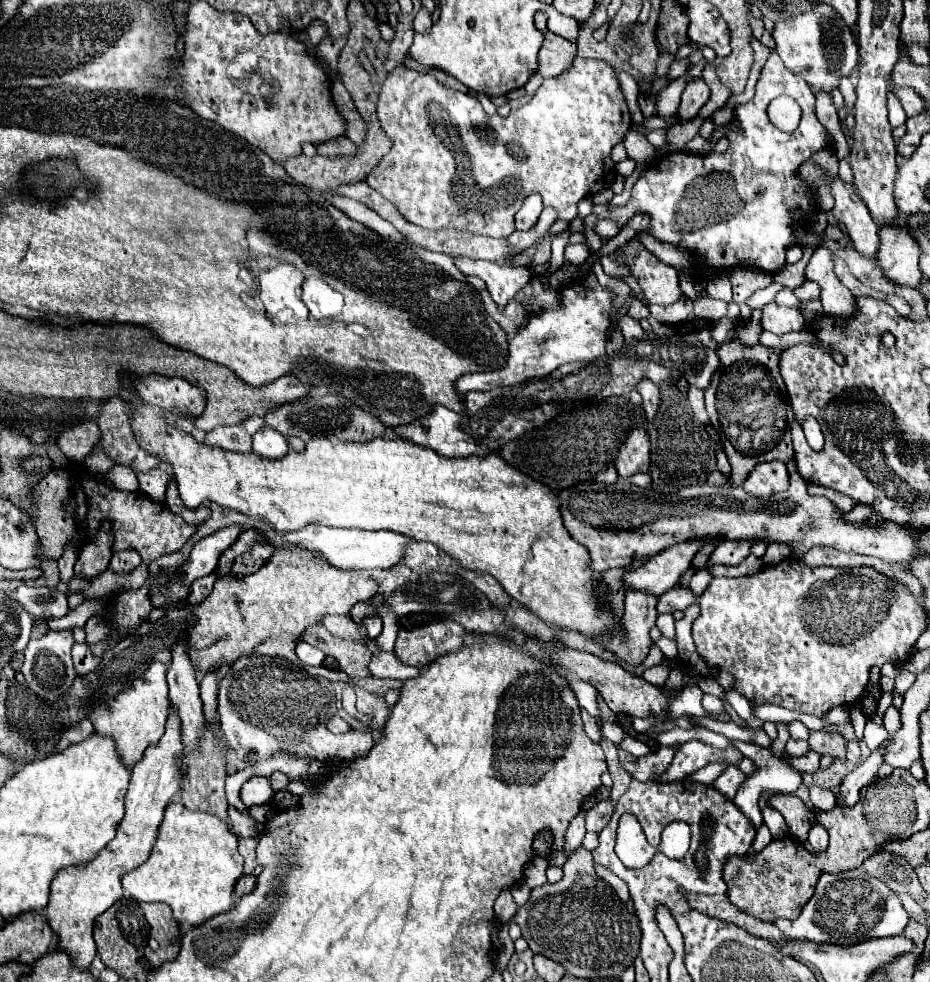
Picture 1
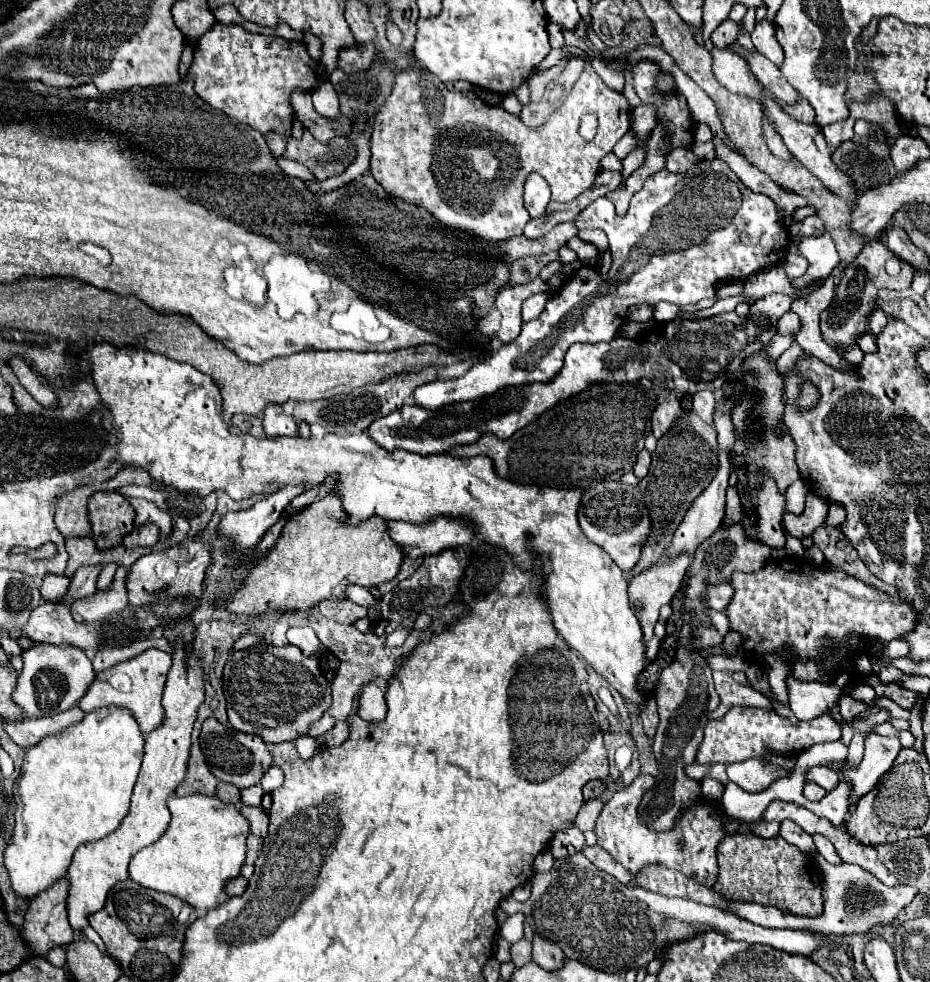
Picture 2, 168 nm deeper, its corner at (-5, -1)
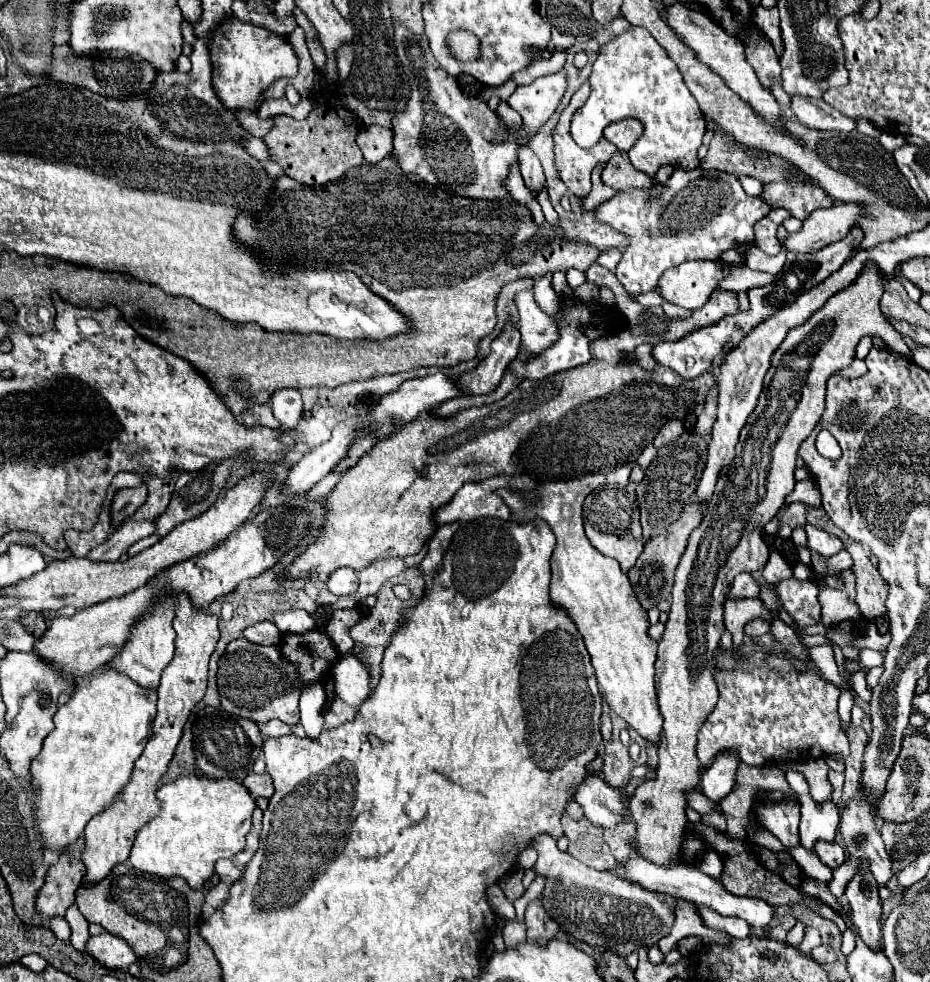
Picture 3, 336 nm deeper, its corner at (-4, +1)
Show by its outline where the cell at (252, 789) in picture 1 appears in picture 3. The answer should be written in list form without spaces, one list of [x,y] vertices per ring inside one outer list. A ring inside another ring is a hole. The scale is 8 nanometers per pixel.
[[[248,773],[246,779],[244,779],[244,785],[248,787],[248,791],[250,791],[254,797],[266,797],[266,799],[270,799],[270,795],[272,795],[272,791],[274,791],[272,779],[270,779],[268,773],[262,773],[262,775]]]

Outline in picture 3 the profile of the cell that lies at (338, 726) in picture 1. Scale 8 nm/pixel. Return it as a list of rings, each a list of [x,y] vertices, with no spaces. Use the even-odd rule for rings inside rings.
[[[270,719],[266,723],[260,723],[258,727],[260,727],[260,733],[266,735],[266,737],[280,737],[280,735],[290,735],[292,733],[292,729],[278,719]]]

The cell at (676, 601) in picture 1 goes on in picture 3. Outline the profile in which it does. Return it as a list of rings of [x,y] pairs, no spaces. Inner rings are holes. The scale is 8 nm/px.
[[[742,573],[734,579],[732,589],[730,589],[730,597],[752,597],[758,599],[760,597],[760,587],[758,587],[758,577],[754,577],[752,573]]]

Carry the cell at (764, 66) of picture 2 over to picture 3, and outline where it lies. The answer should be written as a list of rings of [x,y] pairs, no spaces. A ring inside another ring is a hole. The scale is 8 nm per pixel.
[[[794,95],[790,99],[792,99],[792,105],[790,105],[792,113],[802,125],[810,129],[832,129],[832,131],[844,131],[844,133],[856,129],[854,119],[842,115],[822,99],[808,99],[800,95]]]

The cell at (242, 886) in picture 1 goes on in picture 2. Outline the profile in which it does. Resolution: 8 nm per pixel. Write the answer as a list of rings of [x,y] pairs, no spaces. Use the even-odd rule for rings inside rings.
[[[235,877],[229,885],[227,885],[227,889],[225,889],[225,893],[229,895],[229,897],[235,897],[235,895],[243,895],[243,891],[247,889],[247,879],[245,877]]]

